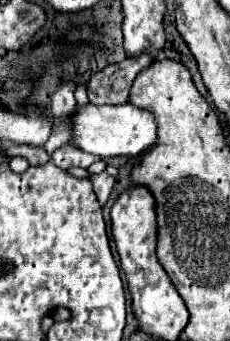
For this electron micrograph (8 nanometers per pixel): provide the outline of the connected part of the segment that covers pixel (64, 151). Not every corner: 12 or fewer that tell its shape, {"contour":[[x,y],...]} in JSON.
{"contour":[[62,145],[50,155],[60,169],[90,167],[100,157]]}

